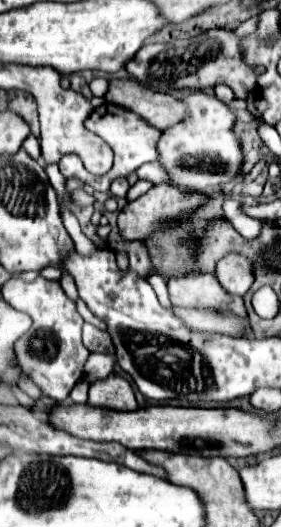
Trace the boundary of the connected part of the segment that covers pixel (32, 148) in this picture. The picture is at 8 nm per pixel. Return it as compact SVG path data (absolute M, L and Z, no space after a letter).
M28 135L28 139L22 143L22 147L26 149L26 153L32 157L32 159L40 159L40 143L38 143L38 139L34 137L34 135Z

